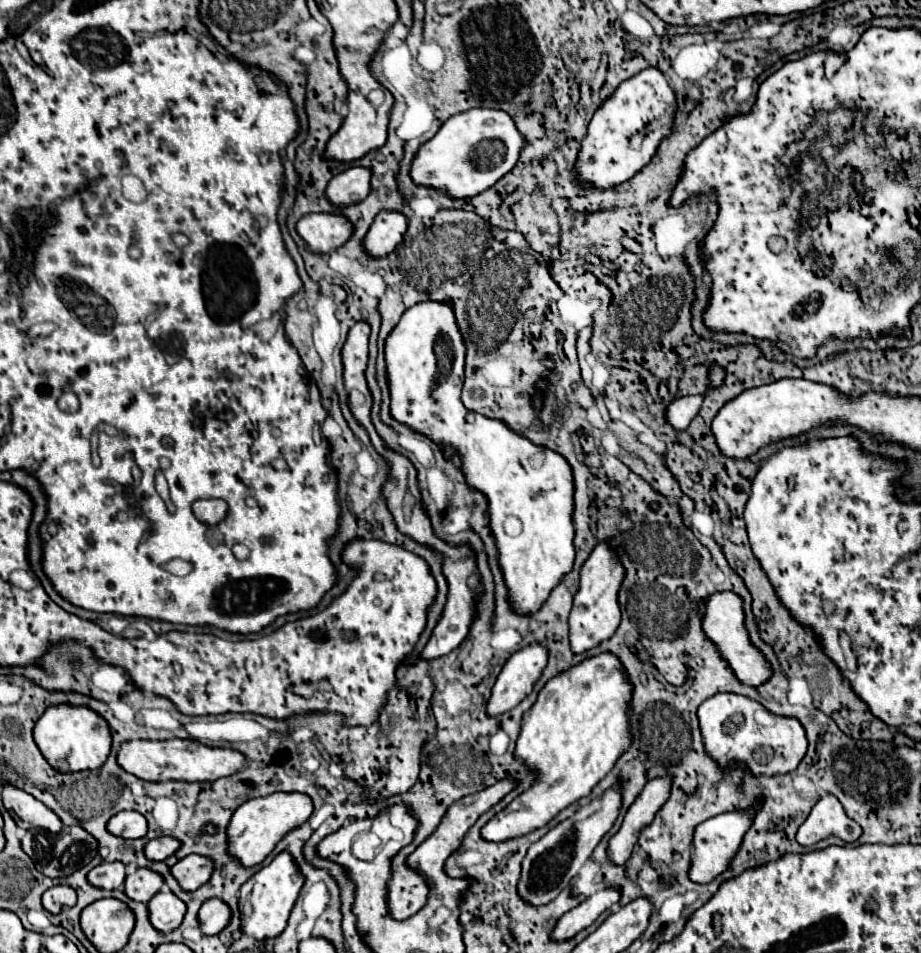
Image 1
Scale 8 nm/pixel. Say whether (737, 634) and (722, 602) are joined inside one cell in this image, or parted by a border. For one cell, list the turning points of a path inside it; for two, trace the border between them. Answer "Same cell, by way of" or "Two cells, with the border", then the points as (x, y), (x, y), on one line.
Same cell, by way of (731, 619)

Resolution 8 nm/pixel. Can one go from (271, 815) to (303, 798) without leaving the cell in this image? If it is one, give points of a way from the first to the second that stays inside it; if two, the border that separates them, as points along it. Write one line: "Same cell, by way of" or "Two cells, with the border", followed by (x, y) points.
Same cell, by way of (287, 803)

